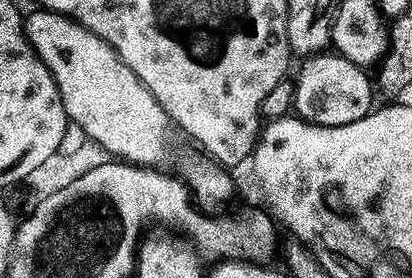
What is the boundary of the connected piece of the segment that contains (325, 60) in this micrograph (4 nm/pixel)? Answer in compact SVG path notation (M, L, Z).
M332 54L306 58L302 62L305 64L302 65L301 72L295 75L297 93L293 102L293 111L305 122L315 123L319 127L351 125L375 107L375 103L369 99L363 100L362 103L349 103L353 99L353 91L345 87L344 79L348 75L358 74L359 68L346 55Z

